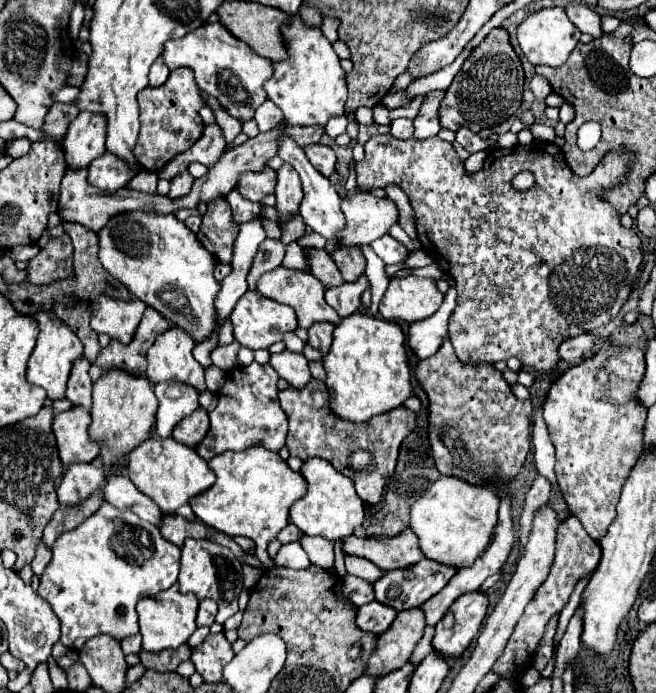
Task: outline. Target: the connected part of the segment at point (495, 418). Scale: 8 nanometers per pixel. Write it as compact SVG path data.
M446 340L434 356L418 362L416 378L430 398L428 436L430 436L432 456L436 460L436 468L440 470L440 474L456 476L470 484L482 484L492 474L498 474L500 482L512 480L530 452L532 412L534 412L532 402L518 400L512 394L510 384L504 380L502 372L494 370L490 364L478 364L474 368L460 364L460 360L454 356L454 348L450 340Z

